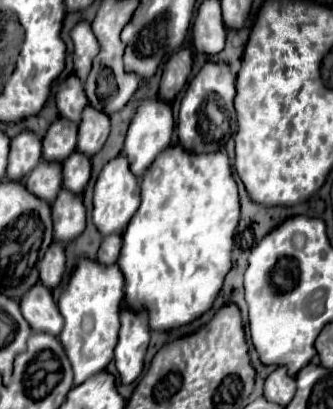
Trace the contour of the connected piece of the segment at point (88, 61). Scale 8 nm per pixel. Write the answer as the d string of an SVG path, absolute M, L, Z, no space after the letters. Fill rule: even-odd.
M79 22L71 32L71 40L75 44L75 54L73 54L75 76L81 82L85 82L87 74L91 70L93 58L99 54L99 44L97 44L97 38L91 30L91 24L89 22Z

